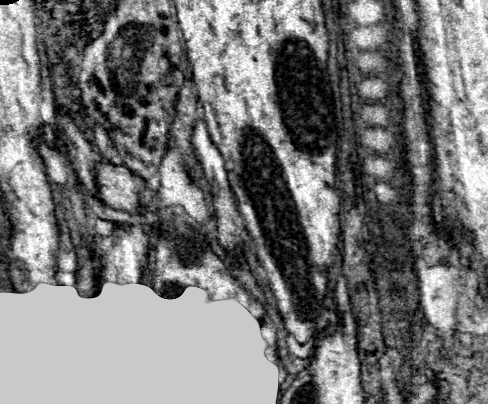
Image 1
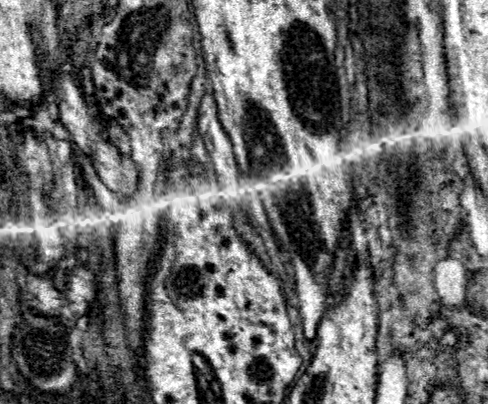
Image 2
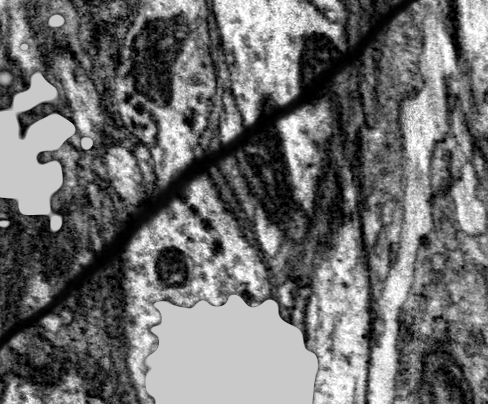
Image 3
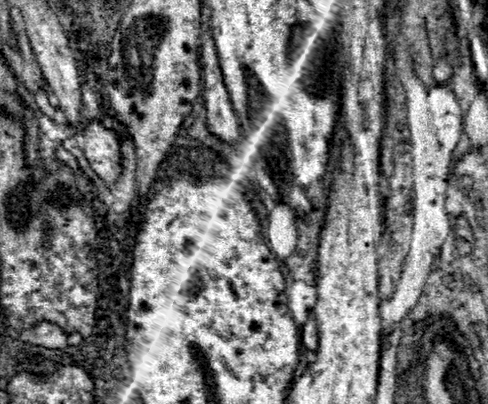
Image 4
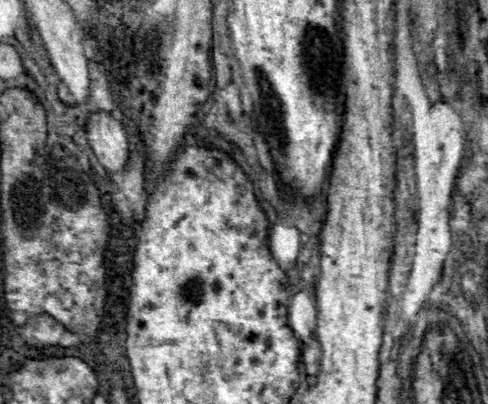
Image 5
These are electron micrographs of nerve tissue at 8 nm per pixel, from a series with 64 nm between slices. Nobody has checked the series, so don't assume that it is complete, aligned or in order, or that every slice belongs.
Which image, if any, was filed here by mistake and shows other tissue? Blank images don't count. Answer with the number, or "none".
none

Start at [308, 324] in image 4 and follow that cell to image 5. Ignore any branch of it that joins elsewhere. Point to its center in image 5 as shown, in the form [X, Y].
[312, 355]

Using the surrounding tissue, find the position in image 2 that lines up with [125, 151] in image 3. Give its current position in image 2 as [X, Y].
[104, 134]

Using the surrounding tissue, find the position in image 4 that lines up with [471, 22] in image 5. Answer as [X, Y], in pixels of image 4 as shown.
[463, 5]

